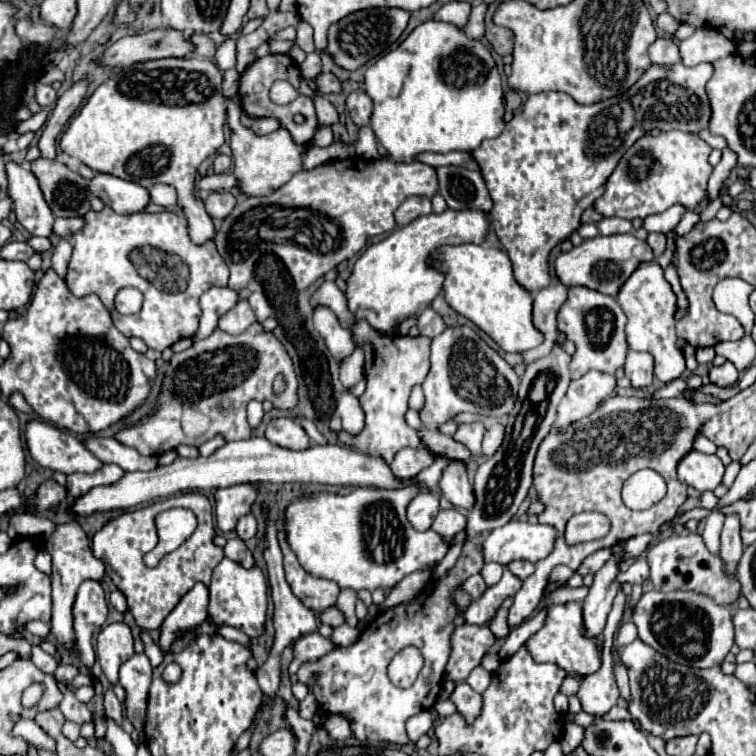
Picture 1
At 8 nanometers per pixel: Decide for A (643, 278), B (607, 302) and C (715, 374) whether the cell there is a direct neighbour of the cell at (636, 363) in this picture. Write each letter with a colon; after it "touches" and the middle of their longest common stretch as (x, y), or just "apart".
A: touches (652, 356)
B: touches (625, 358)
C: apart

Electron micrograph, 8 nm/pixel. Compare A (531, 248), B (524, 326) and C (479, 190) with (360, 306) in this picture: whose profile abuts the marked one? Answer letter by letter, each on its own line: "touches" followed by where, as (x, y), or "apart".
A: touches (489, 220)
B: touches (446, 245)
C: touches (470, 208)

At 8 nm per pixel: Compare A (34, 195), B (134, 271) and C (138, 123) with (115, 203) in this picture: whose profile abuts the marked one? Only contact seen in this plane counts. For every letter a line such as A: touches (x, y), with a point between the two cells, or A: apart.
A: apart
B: touches (123, 214)
C: touches (124, 179)

